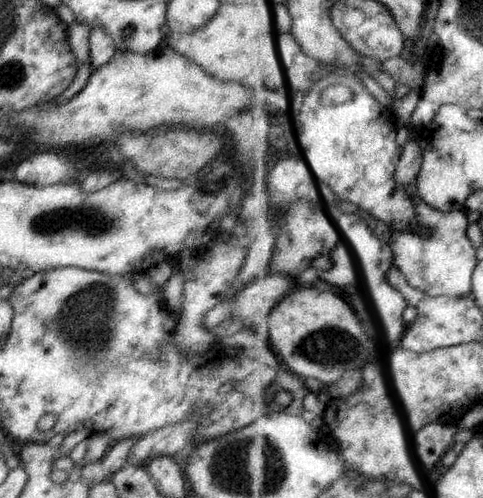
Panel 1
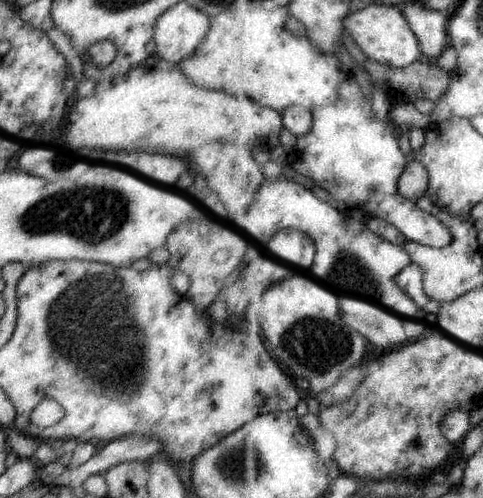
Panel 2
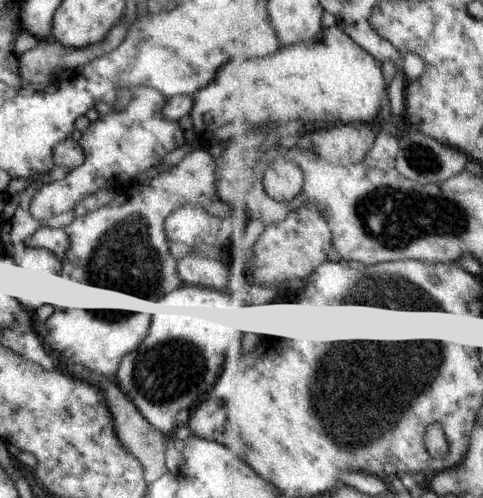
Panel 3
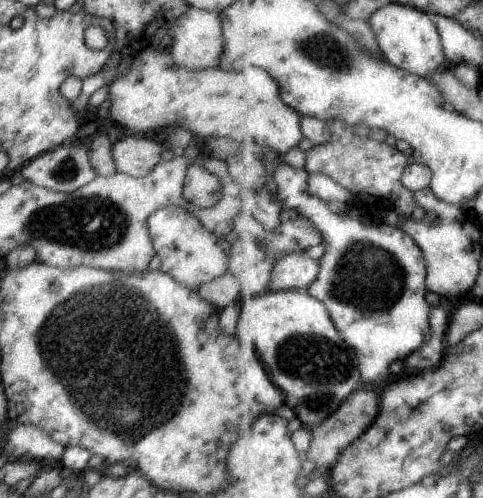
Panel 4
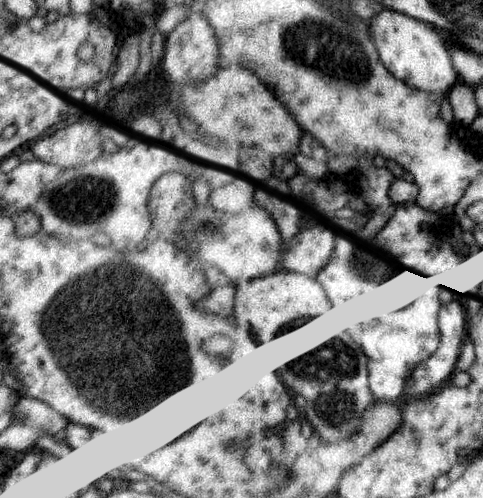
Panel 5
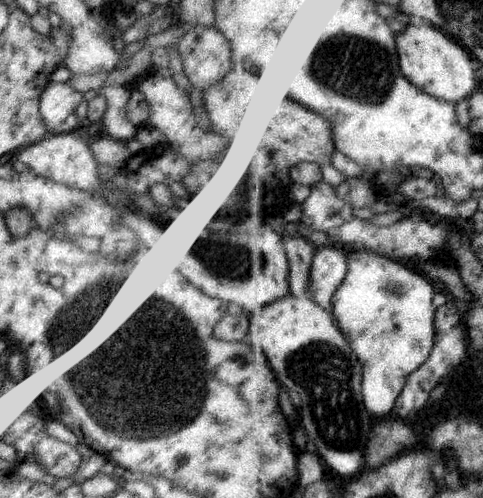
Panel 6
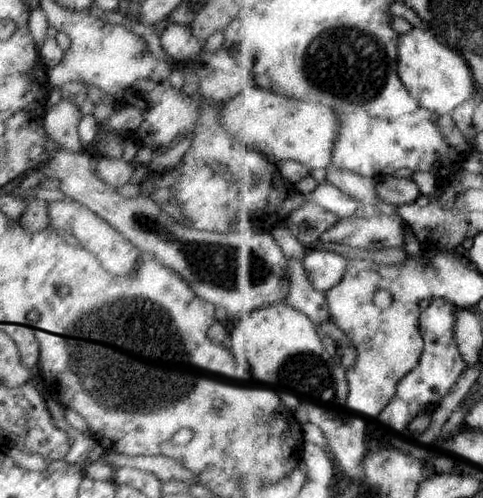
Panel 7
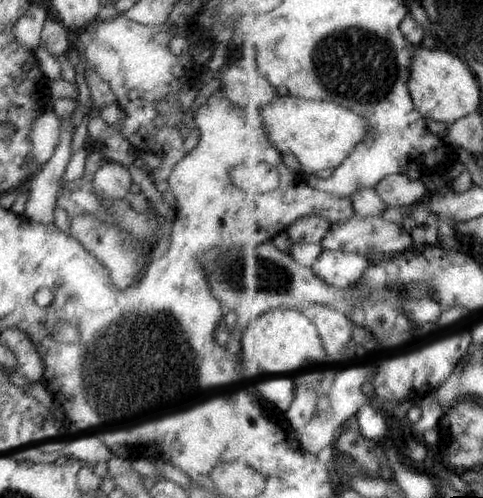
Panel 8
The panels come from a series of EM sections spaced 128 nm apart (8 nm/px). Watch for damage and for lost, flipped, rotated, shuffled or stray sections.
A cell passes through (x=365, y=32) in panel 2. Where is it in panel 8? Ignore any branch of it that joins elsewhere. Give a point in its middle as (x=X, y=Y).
(x=444, y=89)

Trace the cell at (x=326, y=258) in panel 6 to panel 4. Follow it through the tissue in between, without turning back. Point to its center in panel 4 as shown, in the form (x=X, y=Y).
(x=294, y=272)

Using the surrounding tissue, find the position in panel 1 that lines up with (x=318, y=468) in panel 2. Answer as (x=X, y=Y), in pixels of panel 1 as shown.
(x=328, y=473)

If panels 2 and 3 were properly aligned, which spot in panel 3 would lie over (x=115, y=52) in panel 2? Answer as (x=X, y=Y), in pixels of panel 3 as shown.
(x=365, y=20)

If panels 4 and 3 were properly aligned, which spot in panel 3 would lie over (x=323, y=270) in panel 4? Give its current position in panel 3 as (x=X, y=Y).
(x=160, y=263)

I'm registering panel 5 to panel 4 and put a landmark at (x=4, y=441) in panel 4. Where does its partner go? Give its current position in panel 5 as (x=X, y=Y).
(x=0, y=422)

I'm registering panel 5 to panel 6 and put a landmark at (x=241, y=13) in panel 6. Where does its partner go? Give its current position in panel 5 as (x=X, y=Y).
(x=237, y=15)

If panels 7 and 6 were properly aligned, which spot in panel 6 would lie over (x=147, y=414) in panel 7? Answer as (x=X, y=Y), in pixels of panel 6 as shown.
(x=149, y=435)

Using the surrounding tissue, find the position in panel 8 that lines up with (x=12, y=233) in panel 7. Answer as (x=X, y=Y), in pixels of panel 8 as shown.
(x=16, y=237)

